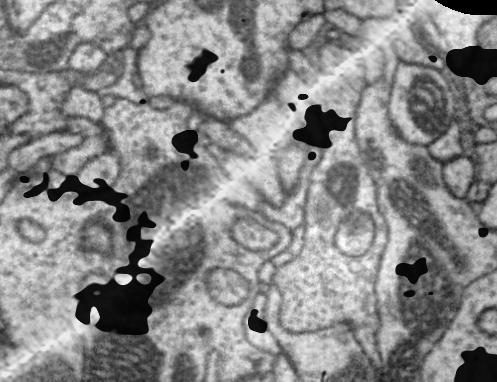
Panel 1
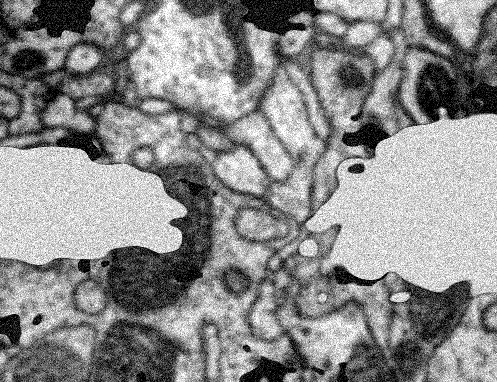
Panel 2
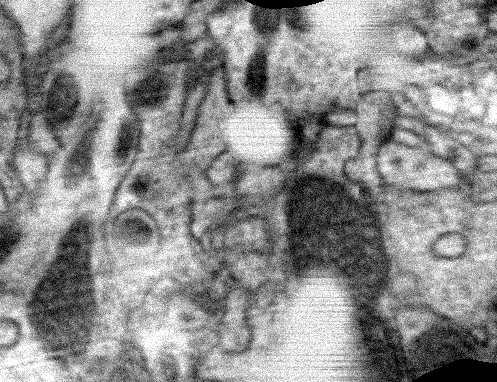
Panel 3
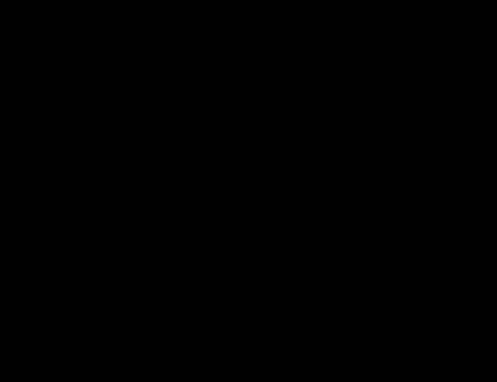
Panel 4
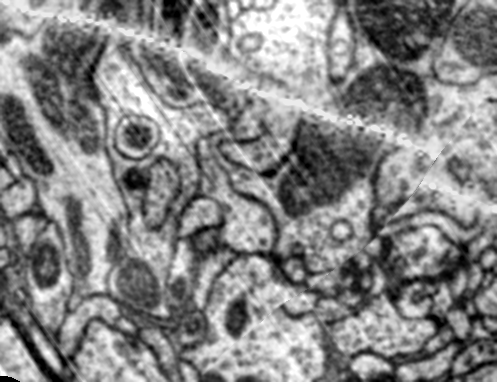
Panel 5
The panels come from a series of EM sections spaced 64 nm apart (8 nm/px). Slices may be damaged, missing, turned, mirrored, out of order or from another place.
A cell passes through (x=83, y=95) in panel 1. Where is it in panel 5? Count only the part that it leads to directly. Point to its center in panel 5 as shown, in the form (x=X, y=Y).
(x=411, y=300)

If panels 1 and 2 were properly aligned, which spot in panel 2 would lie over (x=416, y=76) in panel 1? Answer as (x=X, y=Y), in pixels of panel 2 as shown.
(x=423, y=70)

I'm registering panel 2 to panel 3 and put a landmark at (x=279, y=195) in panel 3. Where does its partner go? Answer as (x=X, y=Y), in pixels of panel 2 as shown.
(x=220, y=181)

